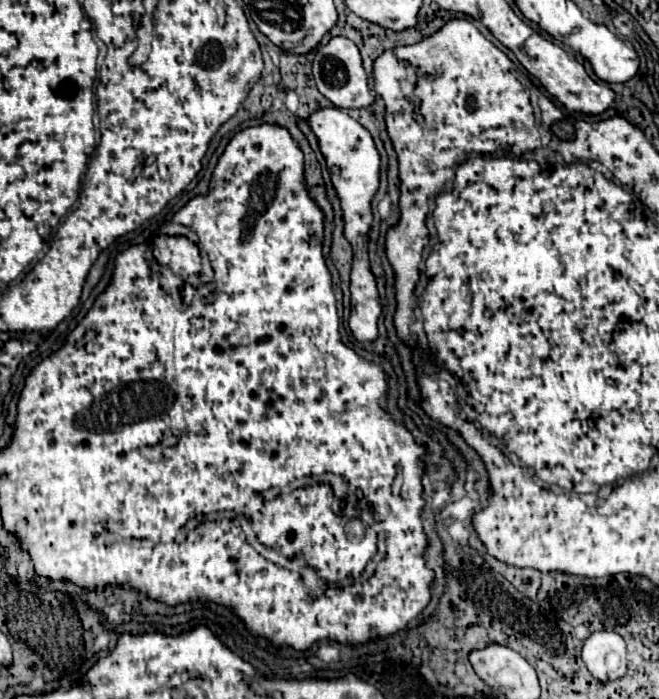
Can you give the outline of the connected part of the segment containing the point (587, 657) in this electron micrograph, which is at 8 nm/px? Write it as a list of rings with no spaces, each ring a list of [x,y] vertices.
[[[593,632],[583,644],[583,662],[601,682],[617,680],[627,672],[625,642],[617,632]]]

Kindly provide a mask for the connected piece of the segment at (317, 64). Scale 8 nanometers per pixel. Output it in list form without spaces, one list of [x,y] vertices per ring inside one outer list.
[[[343,36],[331,38],[325,46],[317,50],[313,60],[313,78],[317,82],[319,92],[329,98],[337,108],[365,108],[375,100],[367,86],[367,74],[361,64],[359,48]]]

